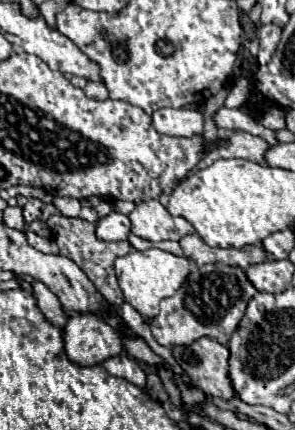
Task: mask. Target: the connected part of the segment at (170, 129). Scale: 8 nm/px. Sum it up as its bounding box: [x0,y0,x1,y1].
[151,107,203,137]

